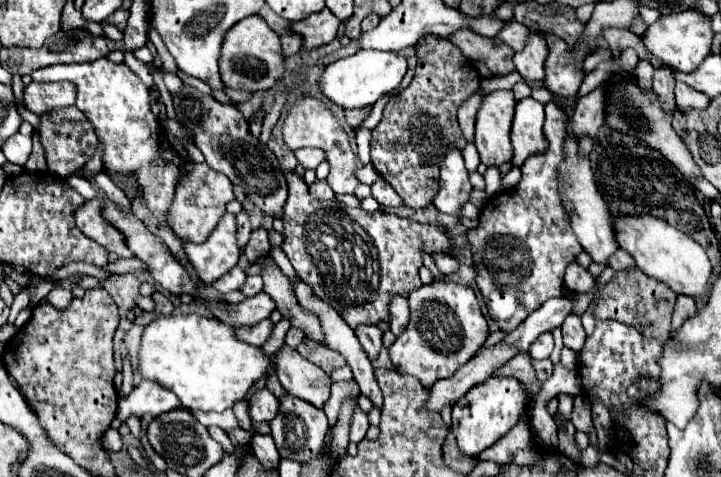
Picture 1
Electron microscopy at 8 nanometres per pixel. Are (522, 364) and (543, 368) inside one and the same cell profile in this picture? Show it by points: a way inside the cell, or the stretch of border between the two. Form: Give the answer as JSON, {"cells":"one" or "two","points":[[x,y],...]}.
{"cells":"two","points":[[533,359],[532,364],[537,376],[537,381],[542,382]]}

